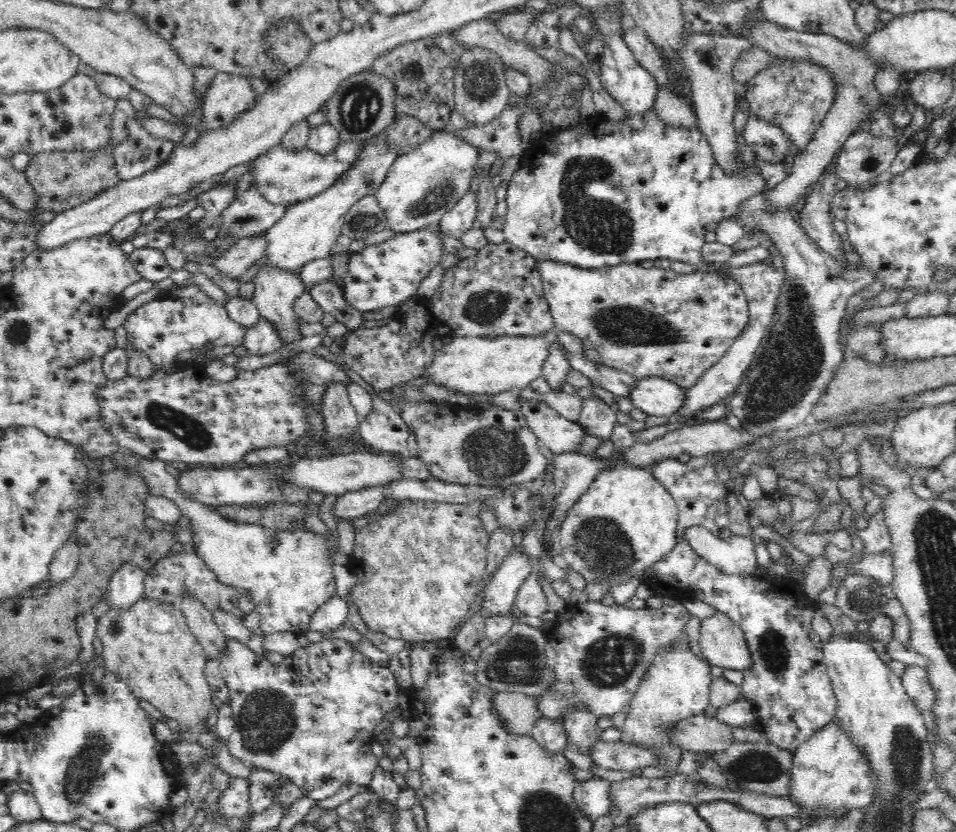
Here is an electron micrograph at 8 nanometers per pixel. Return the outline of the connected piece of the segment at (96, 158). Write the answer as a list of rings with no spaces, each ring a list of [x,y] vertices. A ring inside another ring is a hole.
[[[110,143],[104,149],[93,152],[65,151],[30,155],[23,175],[35,194],[34,212],[65,212],[116,186],[121,180],[114,168],[113,146]]]

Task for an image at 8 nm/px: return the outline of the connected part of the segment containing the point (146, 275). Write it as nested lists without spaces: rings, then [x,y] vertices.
[[[135,248],[130,254],[130,260],[141,274],[141,278],[156,283],[170,276],[172,268],[168,265],[162,251],[152,248]]]

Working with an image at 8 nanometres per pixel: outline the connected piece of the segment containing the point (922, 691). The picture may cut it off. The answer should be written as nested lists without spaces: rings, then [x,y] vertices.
[[[908,665],[902,674],[901,681],[908,697],[916,702],[920,711],[931,710],[933,704],[936,704],[936,697],[928,685],[927,672],[924,667]]]

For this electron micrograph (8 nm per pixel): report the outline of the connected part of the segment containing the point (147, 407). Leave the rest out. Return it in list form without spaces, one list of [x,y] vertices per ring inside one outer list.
[[[301,352],[298,354],[296,359],[290,361],[288,366],[283,366],[281,363],[275,363],[272,365],[268,365],[267,367],[261,367],[256,370],[244,370],[237,369],[238,378],[236,380],[232,380],[232,382],[218,382],[216,380],[212,380],[206,373],[205,367],[203,364],[192,362],[179,362],[175,365],[175,371],[170,372],[167,370],[157,370],[154,372],[154,376],[152,378],[146,378],[146,380],[140,380],[135,376],[126,375],[122,380],[107,380],[106,386],[104,388],[100,388],[96,390],[96,395],[100,396],[100,407],[102,407],[102,421],[104,421],[104,425],[106,425],[106,429],[110,431],[110,433],[114,433],[116,437],[118,437],[118,443],[120,443],[120,448],[122,450],[132,451],[137,455],[140,455],[144,458],[148,459],[158,459],[164,461],[166,463],[170,463],[171,461],[176,460],[177,462],[184,462],[186,464],[198,464],[198,466],[228,466],[233,463],[237,463],[240,460],[243,460],[243,456],[245,452],[248,452],[250,449],[254,447],[265,447],[265,446],[287,446],[288,444],[296,443],[300,440],[303,432],[305,431],[305,424],[303,418],[301,418],[301,408],[291,400],[291,396],[294,391],[297,391],[297,380],[293,380],[289,374],[296,369],[296,371],[300,371],[302,373],[302,377],[310,377],[310,380],[306,382],[306,386],[302,386],[302,393],[308,393],[308,399],[310,401],[314,401],[314,403],[322,403],[323,394],[325,393],[325,388],[328,383],[332,381],[344,381],[344,385],[350,382],[350,378],[344,372],[339,365],[334,362],[325,360],[320,356],[315,356],[312,352],[305,353]]]

